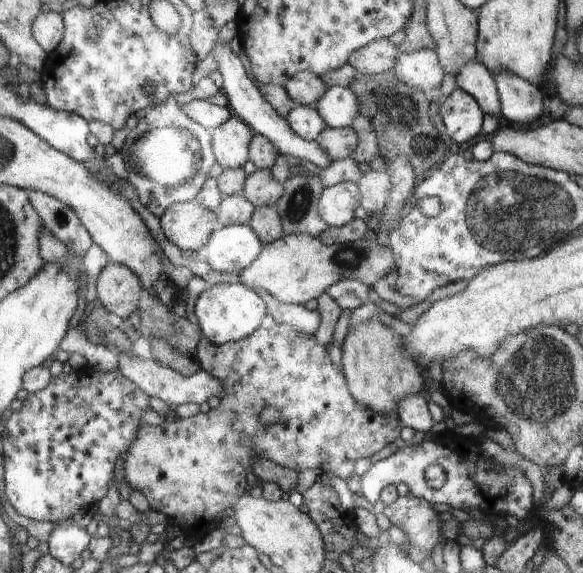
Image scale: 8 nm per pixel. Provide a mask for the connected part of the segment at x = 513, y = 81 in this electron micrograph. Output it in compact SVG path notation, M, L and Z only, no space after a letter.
M510 72L493 74L500 96L501 112L511 123L530 124L543 114L539 87Z

